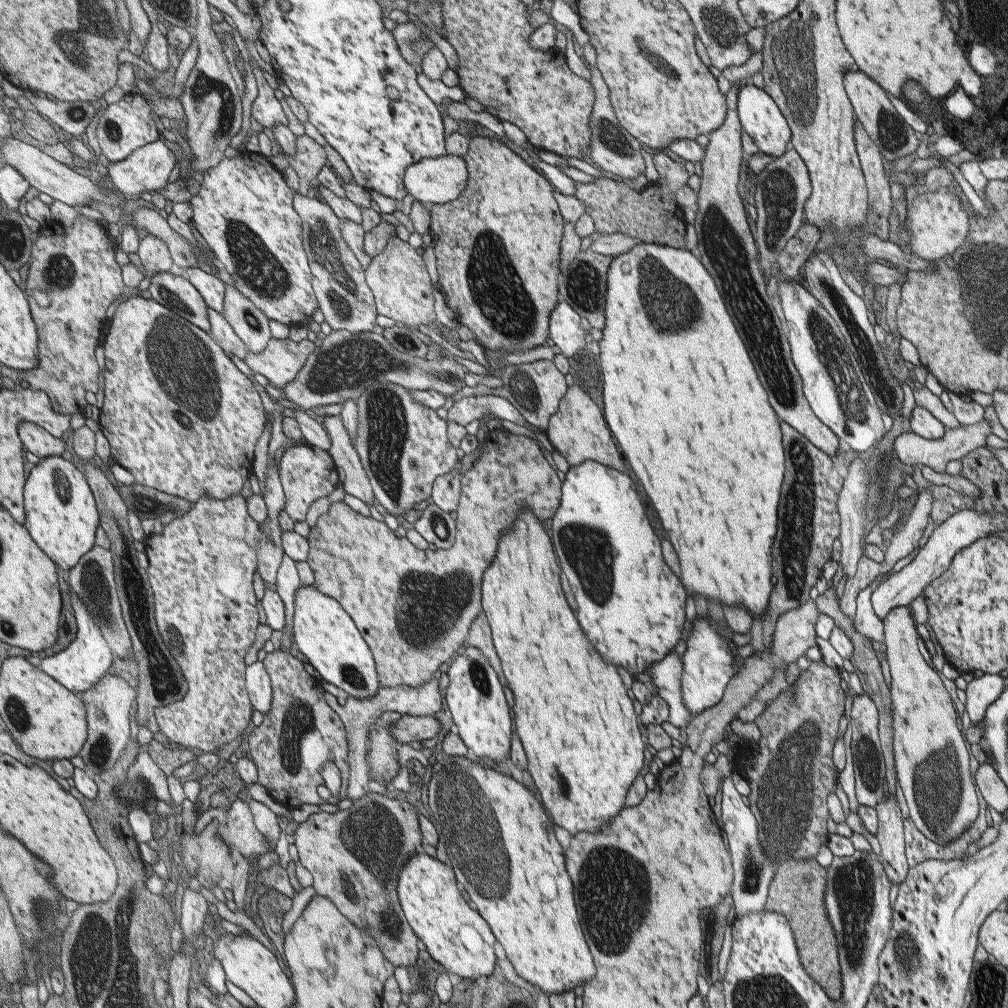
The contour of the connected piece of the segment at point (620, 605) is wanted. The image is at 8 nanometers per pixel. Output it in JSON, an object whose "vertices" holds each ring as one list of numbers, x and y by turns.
{"vertices":[[594,460,569,466,561,485,560,504,551,520,551,532,553,544,557,544,557,556,561,556,561,566,567,560,581,578,587,602,583,598,577,600,577,606,581,606,577,608,577,616,581,616,581,628,589,632,589,640,597,644,597,652,632,676,671,653,685,624,685,590,661,558,659,538,645,516,641,496,631,478]]}

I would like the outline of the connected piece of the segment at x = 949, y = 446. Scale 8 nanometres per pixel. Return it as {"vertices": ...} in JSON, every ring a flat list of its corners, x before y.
{"vertices":[[981,419,977,424,960,425,957,428,944,427,943,436,937,440,929,440,929,438,921,438,914,432,903,432,892,444,889,451,893,457,897,457,899,462,909,464,912,467,915,464,921,464,932,468,935,472,944,472,945,464,949,460,960,460,968,452,979,447,985,446,986,437,991,434,989,425,985,419]]}

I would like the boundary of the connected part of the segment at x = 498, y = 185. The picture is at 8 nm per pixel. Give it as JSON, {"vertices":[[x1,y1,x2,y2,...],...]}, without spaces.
{"vertices":[[479,135,471,137,468,140,467,153,462,156,462,159,467,165,468,182,467,186,456,198,455,201,445,202,443,204,432,204,429,206,429,235,432,242,435,244,433,253,435,255,436,271,438,274,437,288,443,294,445,303,454,313,455,319,459,323,467,326,473,334,475,334,475,342,483,346,485,349,492,351,507,351,507,352,523,352,535,346,545,345,545,340,548,337,548,318,555,306,557,300,557,275,559,274,560,260,560,242,564,234,563,222,557,210,557,204,553,200,553,190,551,190,551,182,543,176,539,176,531,166,527,166,519,155,513,154,507,146,494,140,493,138,482,138]]}

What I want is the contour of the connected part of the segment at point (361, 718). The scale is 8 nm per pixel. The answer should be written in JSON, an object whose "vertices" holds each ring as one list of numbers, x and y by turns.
{"vertices":[[433,677,417,688,403,685,390,686,389,688,382,686,375,695,362,698,362,700,348,696,346,703,342,706,337,702,337,698,333,694,326,692,325,696,328,703,338,712,348,730,349,786,345,786,344,796,348,796,351,800,361,798,369,792,369,788,367,787,367,780,369,780,368,766,365,764,365,756,367,756,365,744,368,742,370,724,374,724,376,718,387,712,387,710,398,712,401,715,431,716,441,708,441,694,439,694,436,677]]}

